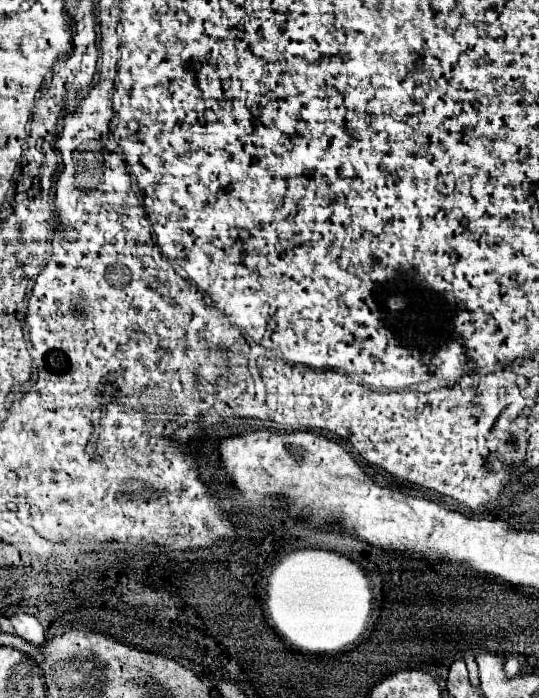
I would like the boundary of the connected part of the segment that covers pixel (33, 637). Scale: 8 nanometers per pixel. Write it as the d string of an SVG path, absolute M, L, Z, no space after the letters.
M16 612L16 614L8 614L6 618L14 626L16 634L22 636L22 638L26 638L28 642L38 644L38 642L44 640L44 628L42 628L42 624L34 616L24 614L24 612Z

